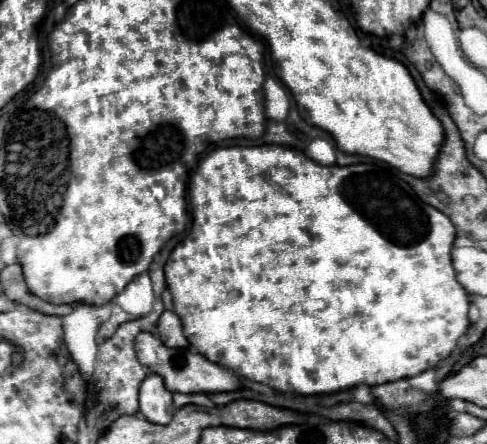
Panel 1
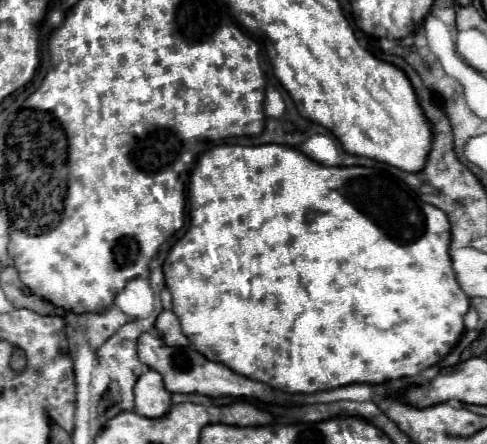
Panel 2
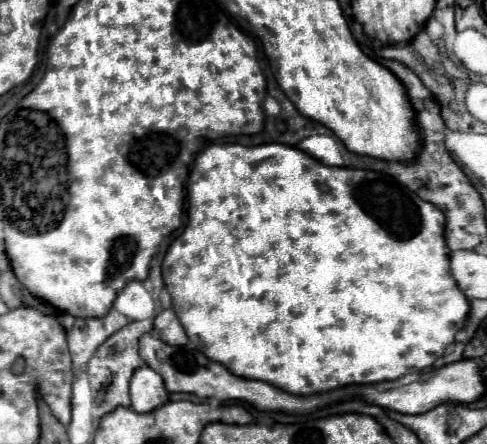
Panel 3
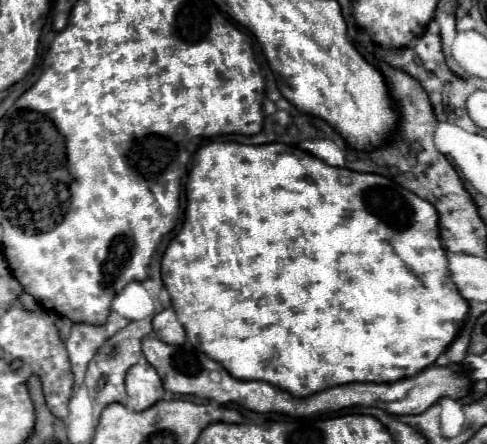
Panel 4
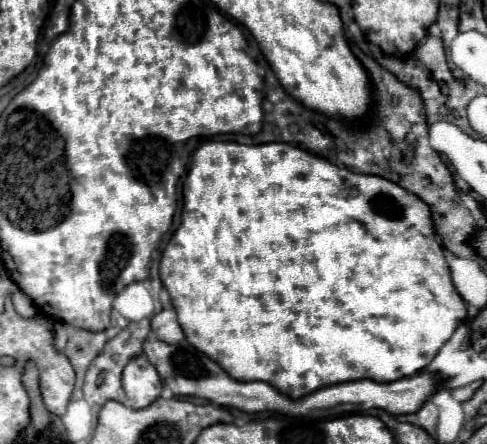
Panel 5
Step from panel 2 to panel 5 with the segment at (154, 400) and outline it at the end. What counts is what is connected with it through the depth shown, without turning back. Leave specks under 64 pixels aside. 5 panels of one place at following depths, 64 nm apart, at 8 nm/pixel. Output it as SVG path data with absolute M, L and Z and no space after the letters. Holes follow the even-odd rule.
M144 354L136 356L126 364L122 372L122 386L126 392L124 404L134 410L150 406L156 398L160 398L160 392L162 392L160 376L156 368L148 364L148 358Z

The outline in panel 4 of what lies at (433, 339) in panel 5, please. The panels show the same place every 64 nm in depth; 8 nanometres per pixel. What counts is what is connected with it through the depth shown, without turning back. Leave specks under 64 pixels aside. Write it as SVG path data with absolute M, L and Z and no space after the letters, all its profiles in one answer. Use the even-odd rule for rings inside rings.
M210 142L193 156L190 176L187 176L186 220L178 232L180 242L170 242L162 258L162 280L172 296L172 308L178 314L180 324L186 330L188 342L202 350L208 358L224 364L224 368L240 380L270 382L296 398L322 392L332 386L350 382L396 382L406 376L414 376L420 370L432 366L436 358L452 344L466 314L468 302L460 296L456 284L450 278L446 252L442 248L438 230L438 212L426 200L420 200L414 192L400 188L396 182L366 172L352 172L348 168L334 168L320 158L288 144L260 144L244 146L236 142ZM256 172L268 172L268 188L260 192L248 192Z

